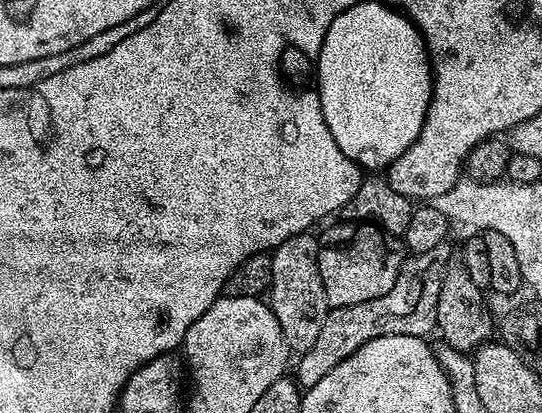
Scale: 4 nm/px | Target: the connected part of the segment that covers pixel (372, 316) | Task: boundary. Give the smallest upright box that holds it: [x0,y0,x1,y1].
[293,244,452,388]

